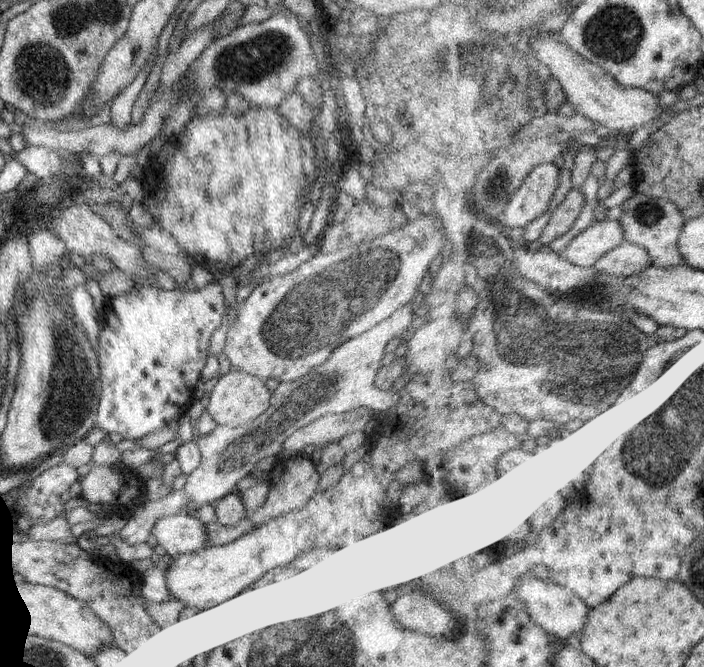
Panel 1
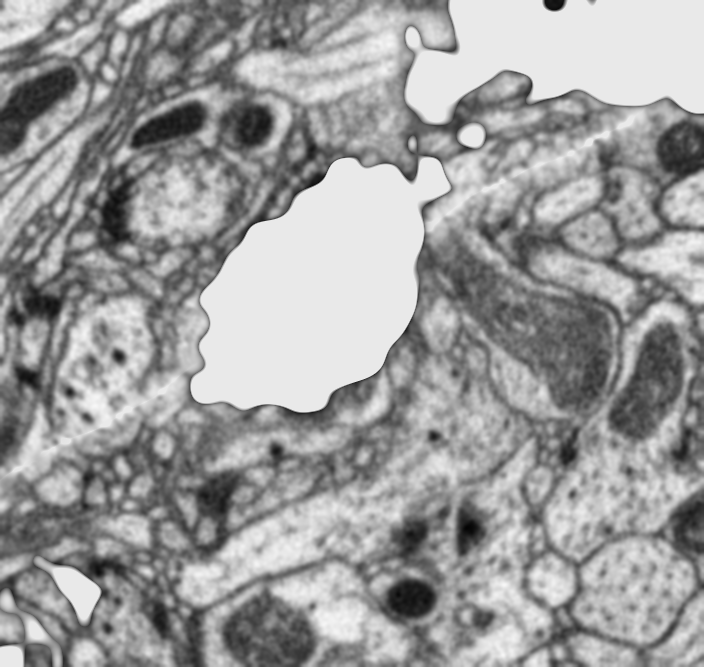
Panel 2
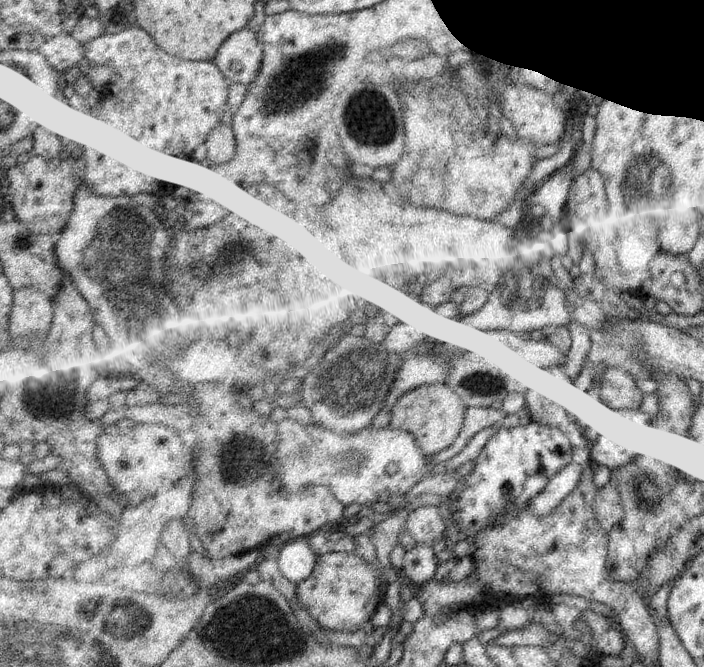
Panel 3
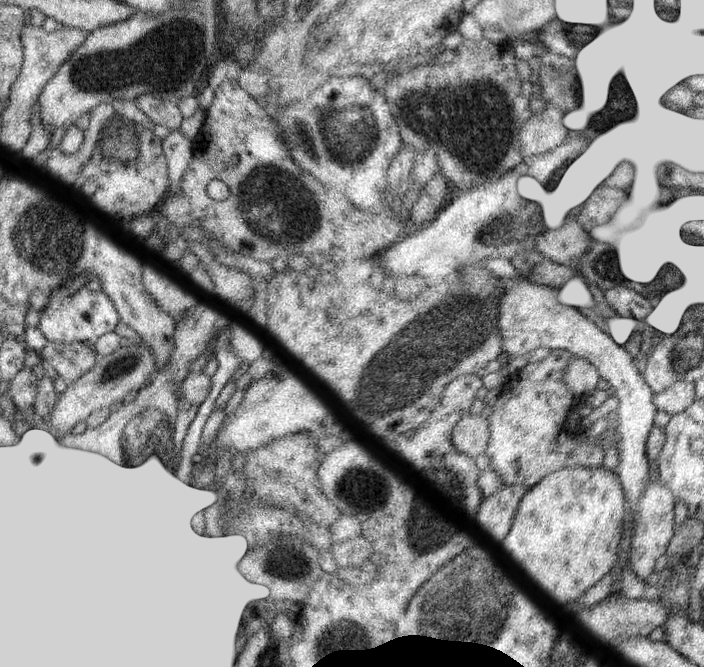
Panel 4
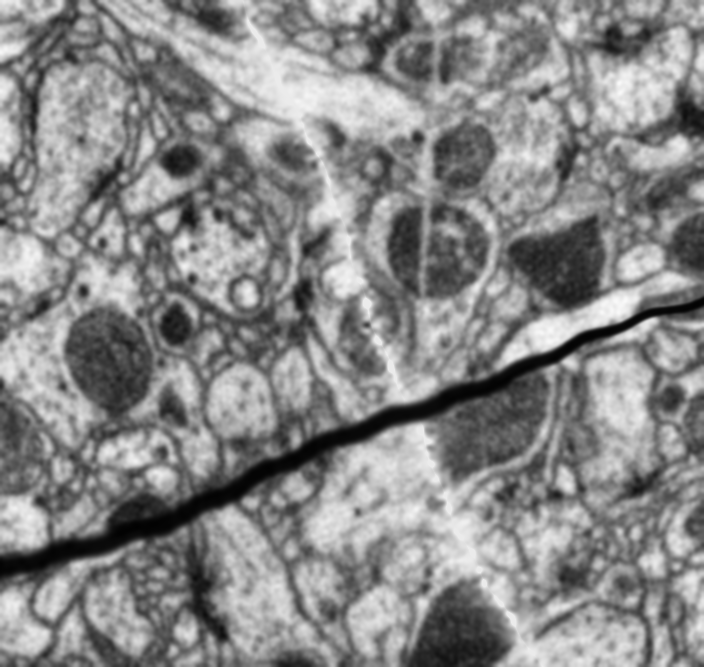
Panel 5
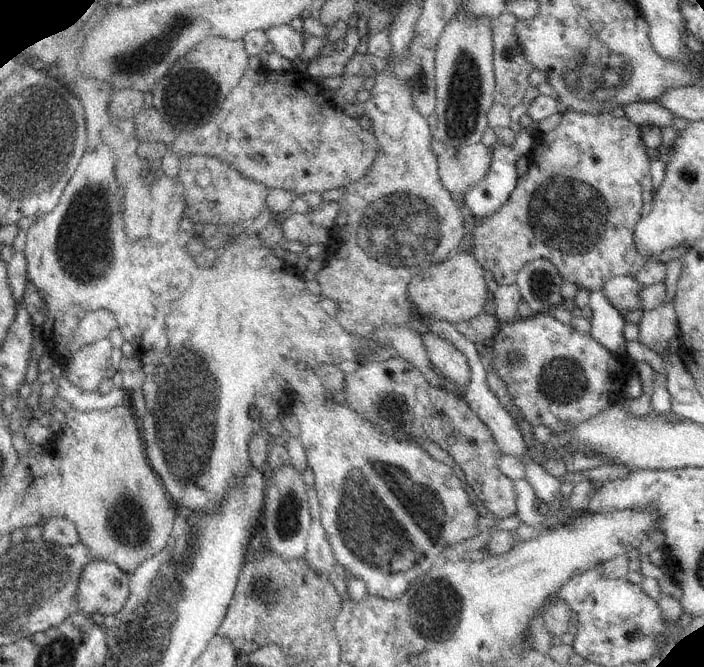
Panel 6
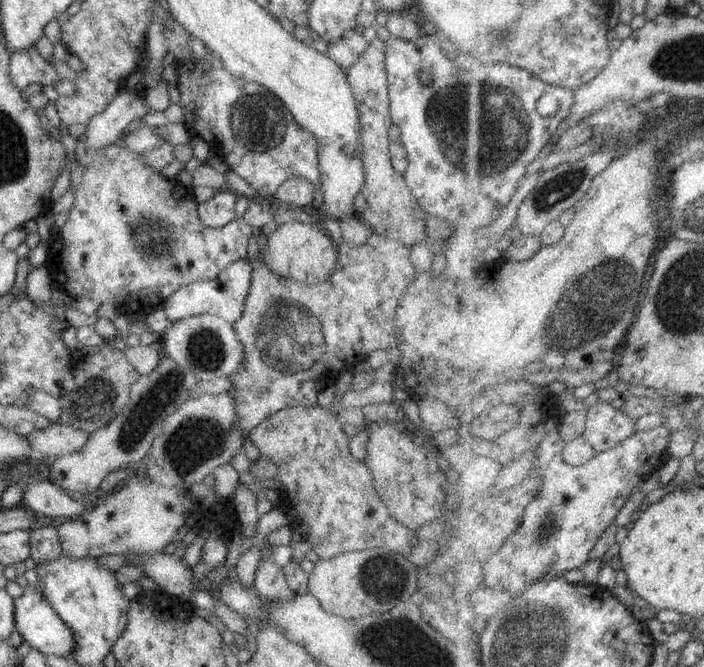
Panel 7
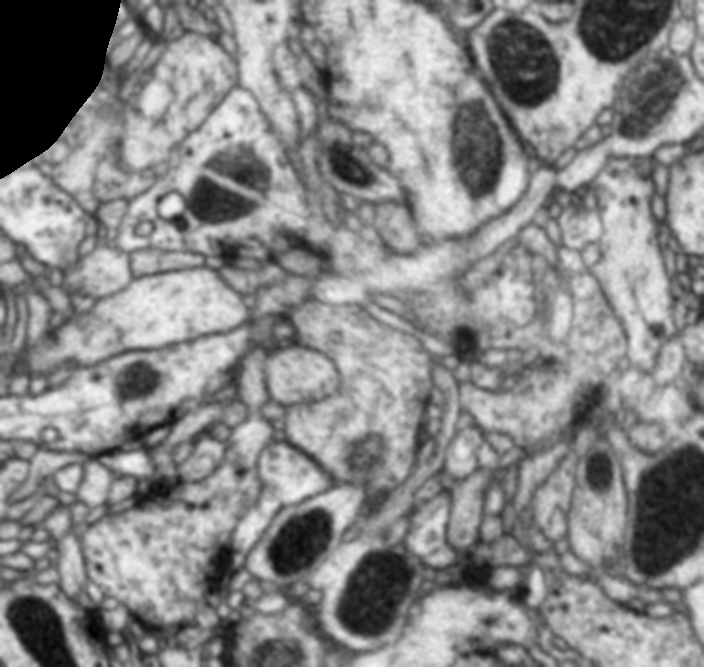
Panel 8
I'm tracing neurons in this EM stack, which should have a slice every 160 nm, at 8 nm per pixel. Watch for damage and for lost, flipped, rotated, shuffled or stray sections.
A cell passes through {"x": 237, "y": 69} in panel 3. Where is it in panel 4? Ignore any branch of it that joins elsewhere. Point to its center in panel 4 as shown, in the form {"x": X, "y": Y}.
{"x": 496, "y": 515}

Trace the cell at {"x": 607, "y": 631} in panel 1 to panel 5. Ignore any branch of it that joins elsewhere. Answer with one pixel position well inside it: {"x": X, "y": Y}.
{"x": 596, "y": 661}

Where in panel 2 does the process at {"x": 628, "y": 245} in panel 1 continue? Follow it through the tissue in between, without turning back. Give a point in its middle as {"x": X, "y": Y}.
{"x": 593, "y": 233}

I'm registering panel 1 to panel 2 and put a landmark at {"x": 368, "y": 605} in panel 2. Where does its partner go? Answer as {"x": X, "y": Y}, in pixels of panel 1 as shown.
{"x": 399, "y": 619}

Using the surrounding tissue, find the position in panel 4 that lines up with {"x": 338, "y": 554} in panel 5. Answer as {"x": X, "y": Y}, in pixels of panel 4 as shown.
{"x": 311, "y": 420}

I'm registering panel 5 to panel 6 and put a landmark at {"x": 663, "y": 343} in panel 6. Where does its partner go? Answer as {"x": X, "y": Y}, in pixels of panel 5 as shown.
{"x": 119, "y": 194}

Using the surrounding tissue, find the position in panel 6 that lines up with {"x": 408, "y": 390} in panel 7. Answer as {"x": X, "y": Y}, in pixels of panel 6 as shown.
{"x": 263, "y": 264}

